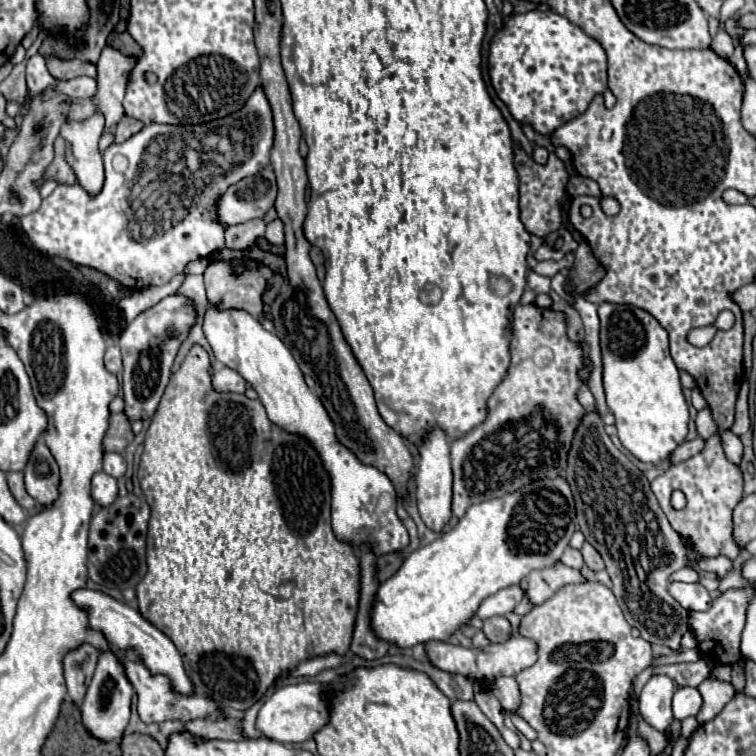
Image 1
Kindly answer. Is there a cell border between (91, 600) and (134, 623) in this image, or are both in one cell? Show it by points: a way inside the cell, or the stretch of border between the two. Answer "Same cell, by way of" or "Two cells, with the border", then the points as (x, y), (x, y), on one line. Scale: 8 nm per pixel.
Same cell, by way of (117, 607), (132, 616)

